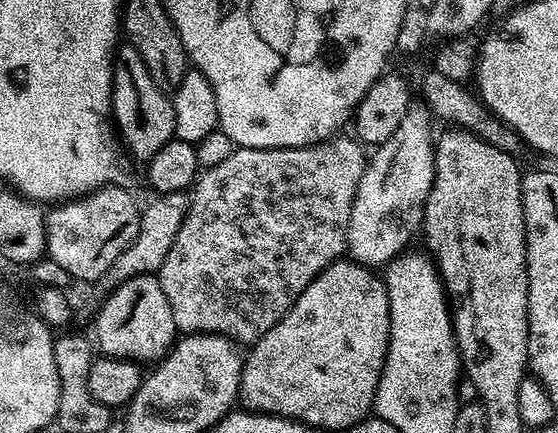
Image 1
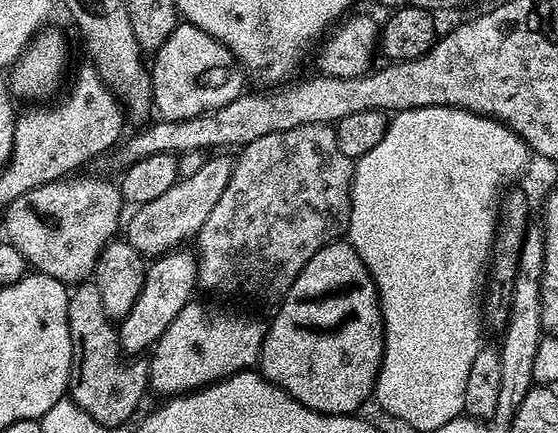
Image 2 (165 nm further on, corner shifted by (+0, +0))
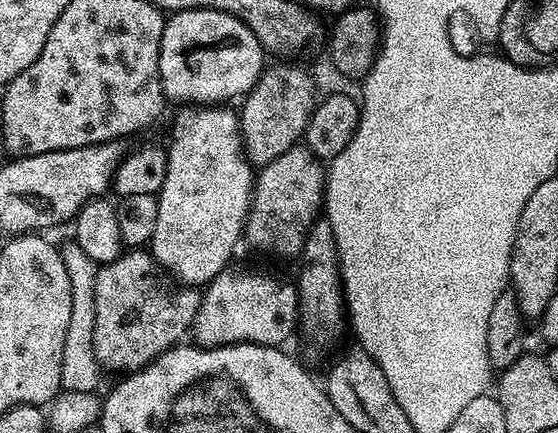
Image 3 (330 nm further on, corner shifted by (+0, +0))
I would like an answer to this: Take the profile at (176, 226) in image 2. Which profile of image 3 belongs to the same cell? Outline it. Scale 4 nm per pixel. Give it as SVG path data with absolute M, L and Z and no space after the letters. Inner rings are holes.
M272 62L265 67L260 74L260 80L252 87L251 92L243 97L244 109L239 109L240 139L242 151L248 157L249 164L263 166L274 162L286 150L297 147L303 141L304 131L312 117L312 111L316 109L318 95L316 96L316 84L312 76L300 65L300 62Z

